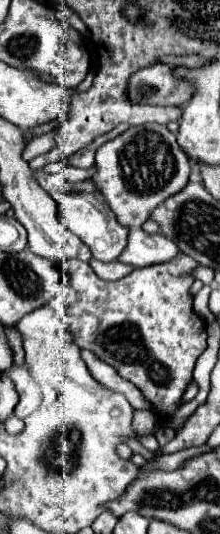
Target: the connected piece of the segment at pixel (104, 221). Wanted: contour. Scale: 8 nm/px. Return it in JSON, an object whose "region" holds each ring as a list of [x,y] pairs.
{"region":[[[34,172],[34,178],[56,200],[64,226],[70,232],[74,232],[90,248],[92,256],[100,262],[116,262],[118,256],[126,248],[128,230],[118,224],[114,212],[110,210],[110,206],[106,202],[102,202],[102,196],[96,192],[94,184],[90,180],[68,184],[58,174],[44,174],[44,172]]]}

